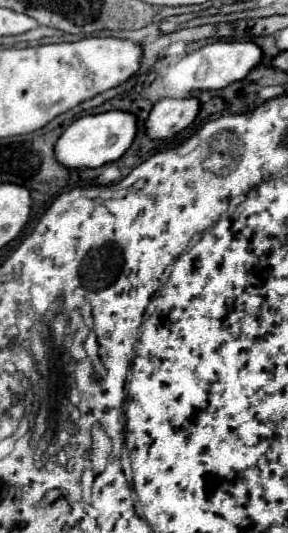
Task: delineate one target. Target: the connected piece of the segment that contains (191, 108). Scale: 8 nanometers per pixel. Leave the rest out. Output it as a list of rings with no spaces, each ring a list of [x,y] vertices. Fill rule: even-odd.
[[[164,98],[156,102],[146,120],[148,138],[170,138],[188,128],[196,120],[200,106],[198,98]]]

